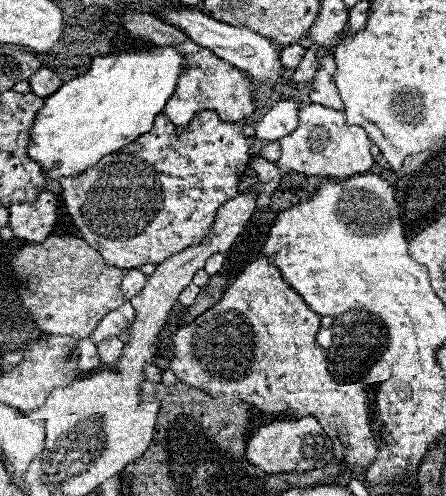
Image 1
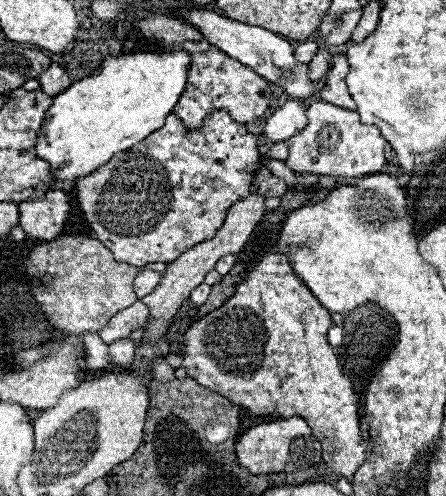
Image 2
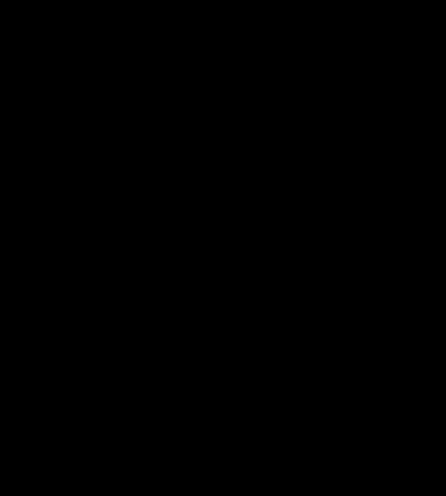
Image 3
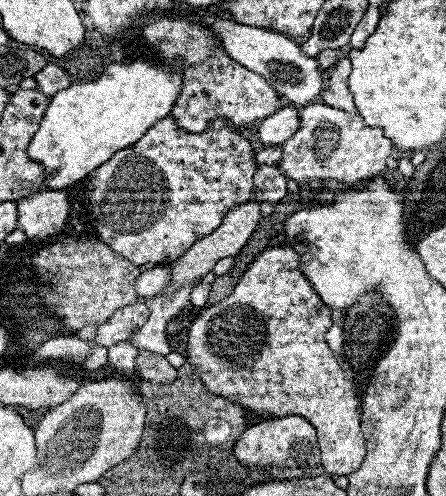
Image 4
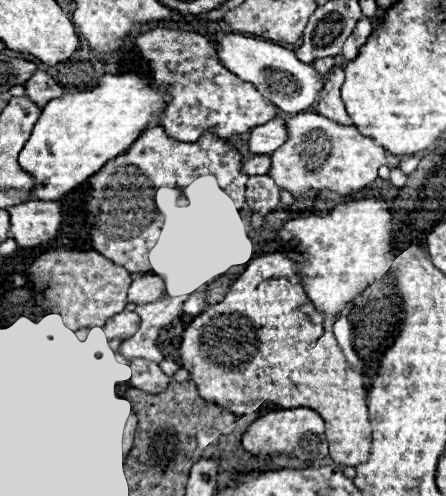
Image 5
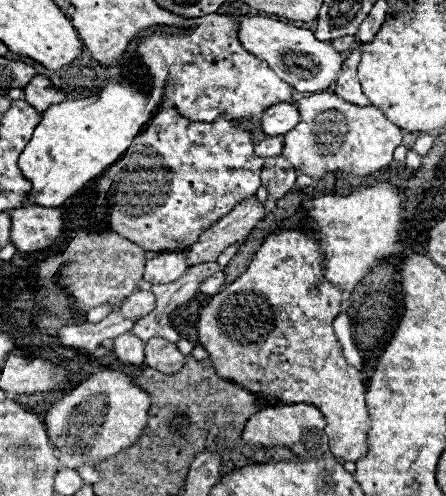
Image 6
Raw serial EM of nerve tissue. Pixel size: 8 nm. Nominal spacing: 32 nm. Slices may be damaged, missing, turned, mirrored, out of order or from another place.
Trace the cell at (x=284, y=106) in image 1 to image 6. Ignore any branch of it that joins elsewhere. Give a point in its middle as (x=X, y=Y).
(x=280, y=120)

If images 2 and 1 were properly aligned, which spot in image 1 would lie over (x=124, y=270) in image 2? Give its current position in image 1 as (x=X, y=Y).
(x=113, y=272)

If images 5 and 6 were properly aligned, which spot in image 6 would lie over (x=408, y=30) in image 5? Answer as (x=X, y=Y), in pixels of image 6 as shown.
(x=424, y=10)

